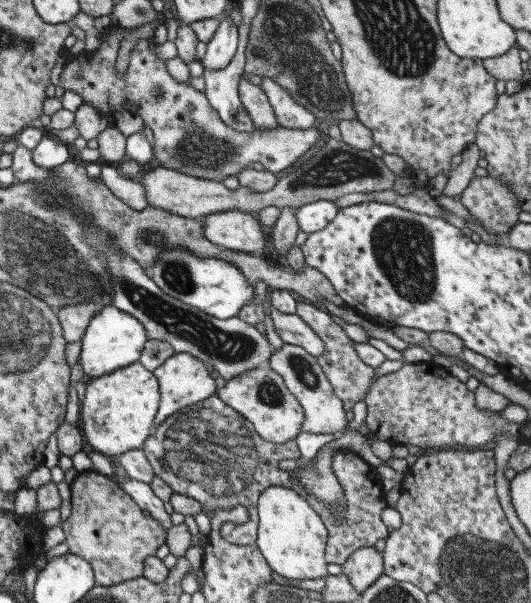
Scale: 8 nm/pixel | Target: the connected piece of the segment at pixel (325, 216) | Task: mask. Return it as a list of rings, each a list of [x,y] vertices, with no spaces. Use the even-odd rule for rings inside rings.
[[[318,200],[296,209],[299,230],[310,234],[322,230],[340,210],[332,200]]]

